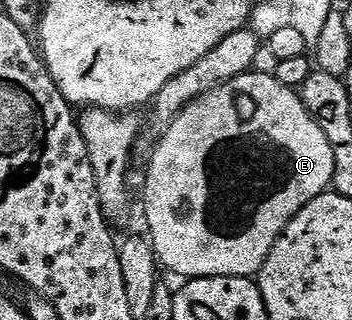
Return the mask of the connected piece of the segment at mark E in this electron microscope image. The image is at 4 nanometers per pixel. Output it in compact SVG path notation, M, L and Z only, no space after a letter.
M249 72L230 80L217 90L211 90L197 102L192 102L173 120L170 128L163 131L160 143L148 166L148 176L144 180L144 218L148 221L147 237L161 267L181 274L181 279L194 278L251 278L255 279L260 269L266 264L274 244L282 237L284 230L302 208L309 206L315 198L329 193L334 176L334 148L330 148L330 140L326 140L326 132L318 128L318 124L304 107L304 101L291 86L284 86L272 74Z

